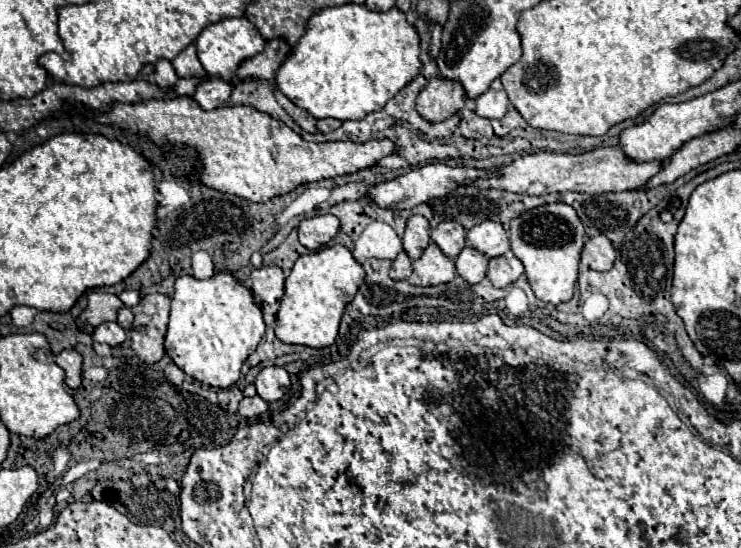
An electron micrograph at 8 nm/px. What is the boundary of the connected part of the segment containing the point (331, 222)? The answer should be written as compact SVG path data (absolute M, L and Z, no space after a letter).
M332 214L324 216L312 216L300 222L298 226L298 240L308 250L318 250L320 246L326 246L340 230L340 220Z

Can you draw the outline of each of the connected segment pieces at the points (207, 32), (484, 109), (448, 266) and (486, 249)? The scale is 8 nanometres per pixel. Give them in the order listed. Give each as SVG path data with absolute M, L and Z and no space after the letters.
M224 18L220 22L214 22L210 26L206 26L200 36L196 38L196 48L198 48L198 58L204 66L204 70L208 72L208 76L216 76L222 78L226 82L230 82L234 78L234 72L238 68L238 64L246 58L252 58L254 54L264 50L264 38L252 28L252 24L246 18Z
M498 80L492 82L492 86L488 88L488 92L480 94L476 100L476 114L482 116L482 118L502 118L506 112L508 112L508 106L510 106L510 100L508 100L508 94L504 92L504 86Z
M432 242L424 254L412 262L412 276L408 278L410 284L414 286L436 286L454 280L456 276L456 266L454 262L444 256L444 252Z
M484 220L474 226L466 236L466 244L480 250L488 258L504 256L510 252L510 240L506 230L502 228L502 224L496 224L492 220Z

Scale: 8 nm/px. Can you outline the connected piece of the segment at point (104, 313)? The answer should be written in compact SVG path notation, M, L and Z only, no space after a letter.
M92 292L92 294L88 294L88 306L76 324L82 332L90 334L104 320L116 320L116 314L120 308L124 308L124 304L116 294Z

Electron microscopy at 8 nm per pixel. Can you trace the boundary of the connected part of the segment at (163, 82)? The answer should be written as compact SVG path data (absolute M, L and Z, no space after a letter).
M158 60L156 66L154 66L154 74L150 76L154 84L158 84L160 88L170 88L178 82L178 74L174 70L174 66L168 62L168 60Z

